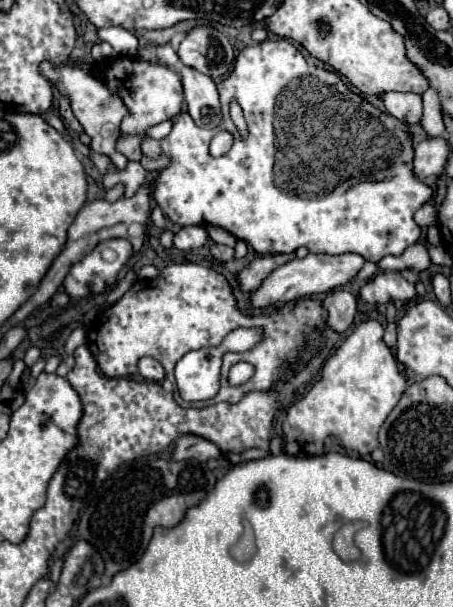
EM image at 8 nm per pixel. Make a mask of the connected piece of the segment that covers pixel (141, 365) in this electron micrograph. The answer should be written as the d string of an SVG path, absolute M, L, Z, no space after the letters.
M142 357L138 361L138 371L140 371L140 375L144 379L150 379L150 381L162 381L164 379L162 365L156 359L152 359L152 357Z

